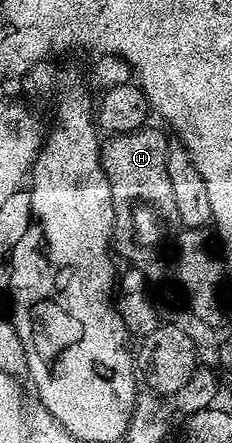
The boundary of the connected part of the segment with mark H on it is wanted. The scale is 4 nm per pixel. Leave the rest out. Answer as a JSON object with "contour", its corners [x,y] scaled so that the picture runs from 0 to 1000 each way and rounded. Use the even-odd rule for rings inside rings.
{"contour":[[[621,284],[582,298],[474,305],[440,318],[435,377],[478,420],[487,463],[509,470],[578,460],[642,463],[698,481],[754,476],[733,397],[720,391],[716,343],[733,318],[677,289]]]}

